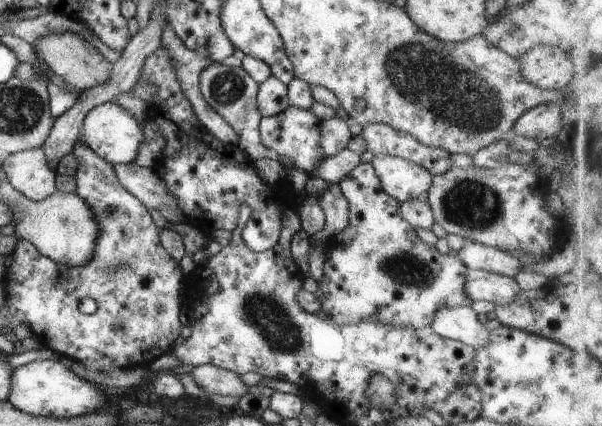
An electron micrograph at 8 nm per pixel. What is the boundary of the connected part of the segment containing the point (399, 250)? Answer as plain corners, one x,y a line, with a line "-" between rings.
363,162
349,171
338,186
349,202
349,223
327,246
323,275
316,281
319,289
325,293
321,310
333,323
349,325
371,320
395,327
425,329
433,323
439,307
471,306
473,301
465,295
465,279
471,269
457,253
440,253
435,246
424,243
417,236
414,227
400,216
398,201
385,193
371,162

